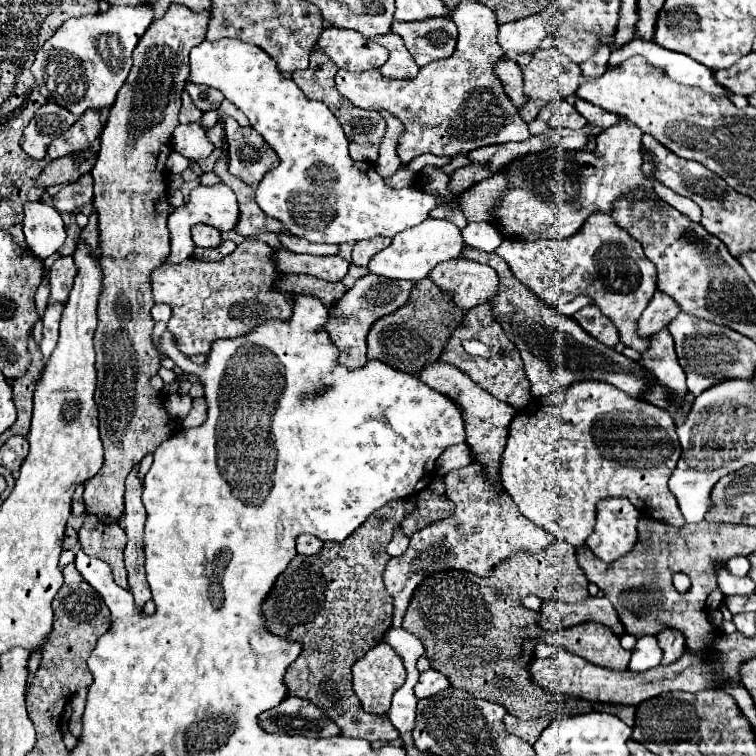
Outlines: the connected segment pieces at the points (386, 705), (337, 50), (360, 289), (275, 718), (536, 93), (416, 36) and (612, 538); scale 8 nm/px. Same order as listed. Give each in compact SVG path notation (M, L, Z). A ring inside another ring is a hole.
M381 642L375 648L371 648L361 660L355 662L355 666L353 666L353 692L357 694L357 698L361 700L363 708L369 714L383 716L389 712L391 696L405 682L405 676L407 676L407 670L403 666L401 656L395 654L395 650L387 642Z
M327 26L321 32L317 40L317 50L327 54L337 64L337 68L353 72L379 68L379 64L385 64L387 60L387 50L383 46L375 44L355 30L333 26Z
M367 274L367 276L359 278L357 284L337 300L337 306L339 306L337 318L331 318L327 322L327 332L331 334L331 340L337 344L337 348L341 348L341 360L343 360L343 364L347 364L347 368L365 364L365 352L367 352L365 336L367 336L371 324L375 320L399 310L401 306L405 306L411 296L413 286L415 286L415 282L411 282L411 280L387 280L383 276Z
M287 696L277 708L263 712L259 716L259 726L267 734L289 732L309 738L329 738L339 734L337 724L327 720L327 716L313 702L291 696ZM285 726L289 726L289 730L283 730Z
M539 50L533 54L533 60L523 68L523 78L525 78L525 92L529 98L527 108L519 108L523 120L533 122L533 118L537 118L537 112L543 104L547 104L547 100L555 100L555 98L569 98L571 94L575 94L575 88L581 84L581 68L577 64L573 64L565 54L561 54L559 50Z
M435 16L417 22L393 22L391 30L405 40L417 66L449 58L457 44L457 26L449 16Z
M625 498L601 500L597 508L597 522L587 546L607 564L623 558L639 540L637 522L641 512Z

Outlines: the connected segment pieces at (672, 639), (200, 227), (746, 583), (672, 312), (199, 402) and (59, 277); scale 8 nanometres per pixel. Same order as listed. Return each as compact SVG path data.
M665 628L657 635L659 646L663 650L663 660L660 665L667 665L679 659L685 649L685 638L675 628Z
M197 224L193 230L193 242L195 246L201 246L201 248L211 248L211 246L219 246L221 242L221 232L209 224Z
M719 568L717 572L717 582L723 594L753 594L755 592L755 582L751 578L735 578L727 572L727 568Z
M657 290L655 296L653 296L653 302L649 304L649 308L645 310L645 314L637 322L637 334L639 334L639 338L647 338L647 336L659 332L677 314L679 314L679 306L671 298L667 298L663 292Z
M193 398L193 408L191 408L191 412L183 418L183 428L193 428L193 426L203 424L205 416L207 416L205 398Z
M61 256L59 260L55 260L49 272L49 290L51 290L49 304L67 300L73 278L75 278L75 264L71 256Z

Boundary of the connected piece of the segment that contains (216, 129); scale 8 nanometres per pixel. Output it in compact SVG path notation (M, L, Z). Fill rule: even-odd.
M217 122L211 130L207 130L207 138L209 138L209 142L211 142L215 148L219 148L219 146L221 146L221 142L223 142L223 138L225 138L223 122Z

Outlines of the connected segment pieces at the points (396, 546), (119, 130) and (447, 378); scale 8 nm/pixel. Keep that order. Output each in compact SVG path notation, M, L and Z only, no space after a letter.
M397 526L397 528L395 528L395 532L393 532L391 542L387 544L387 552L389 552L391 556L401 556L401 554L407 550L407 546L409 546L409 540L407 540L407 536L405 536L403 528L401 528L401 526Z
M171 4L165 12L163 18L155 20L149 30L141 36L137 48L133 50L133 66L131 66L131 72L123 84L123 88L119 90L117 94L117 100L115 104L111 106L111 112L109 112L109 118L107 118L107 124L105 124L105 130L101 134L101 150L97 154L97 162L91 170L93 178L95 178L95 196L93 196L93 206L97 208L97 214L99 214L99 246L101 246L101 268L103 268L103 274L105 274L105 284L103 284L103 292L101 292L101 298L99 298L99 310L97 310L97 316L99 316L99 326L95 330L95 354L97 354L97 360L95 360L95 368L97 368L97 390L95 390L95 404L99 408L99 428L101 428L101 440L103 440L103 446L105 446L105 462L101 466L101 470L87 480L85 484L85 494L83 494L83 500L85 500L85 506L87 506L87 512L95 512L97 516L109 516L113 520L119 520L119 516L123 514L123 492L125 492L125 478L127 474L131 472L131 468L147 454L147 452L153 452L163 440L167 440L175 430L169 430L169 426L173 426L173 420L169 418L169 414L165 412L163 408L163 394L153 390L149 386L149 378L157 374L159 370L159 354L157 350L153 348L151 344L151 332L153 332L153 320L151 320L151 308L155 304L153 296L151 296L151 280L149 280L149 274L153 268L157 268L159 264L163 264L169 256L169 232L167 232L167 212L171 212L171 204L167 200L167 184L165 184L165 160L167 160L167 154L171 152L171 134L175 130L175 126L179 124L177 120L177 114L179 114L179 108L181 108L181 94L185 90L185 82L189 78L189 50L199 44L201 40L205 40L205 32L207 32L207 24L211 20L211 10L201 10L201 12L191 12L189 8L185 8L183 4Z
M439 358L435 362L429 362L425 368L421 368L417 376L427 386L431 386L431 388L451 396L453 400L459 400L459 404L463 404L463 410L467 412L467 444L473 450L473 458L487 466L487 478L493 480L499 490L503 490L503 486L499 484L499 460L501 460L501 452L507 442L509 422L515 416L515 408L511 408L509 404L503 404L501 400L495 400L491 394L481 390L465 372L461 372L459 368L453 368L451 364L443 364L443 360L439 360Z

